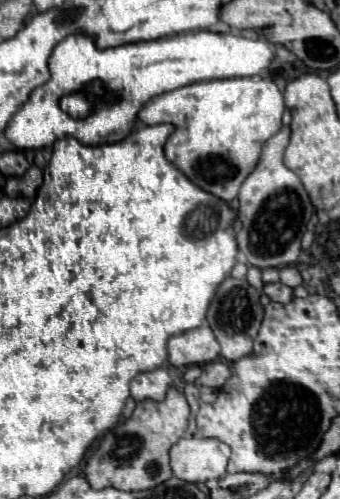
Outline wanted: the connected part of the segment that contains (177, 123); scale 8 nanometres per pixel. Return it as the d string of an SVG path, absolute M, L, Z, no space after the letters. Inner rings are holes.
M230 78L230 80L212 80L212 82L196 82L178 90L170 90L152 98L136 116L142 126L154 124L174 124L174 132L170 134L170 144L166 142L164 154L166 158L182 172L190 182L194 182L200 190L222 198L224 202L232 202L238 196L240 184L254 170L262 144L272 138L282 128L284 100L282 92L272 80L266 78Z

